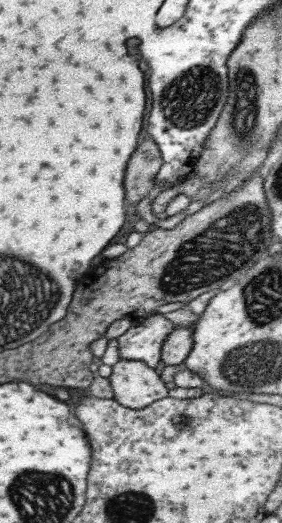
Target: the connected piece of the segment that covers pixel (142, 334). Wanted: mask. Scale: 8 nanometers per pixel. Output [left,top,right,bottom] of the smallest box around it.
[117,313,173,368]

